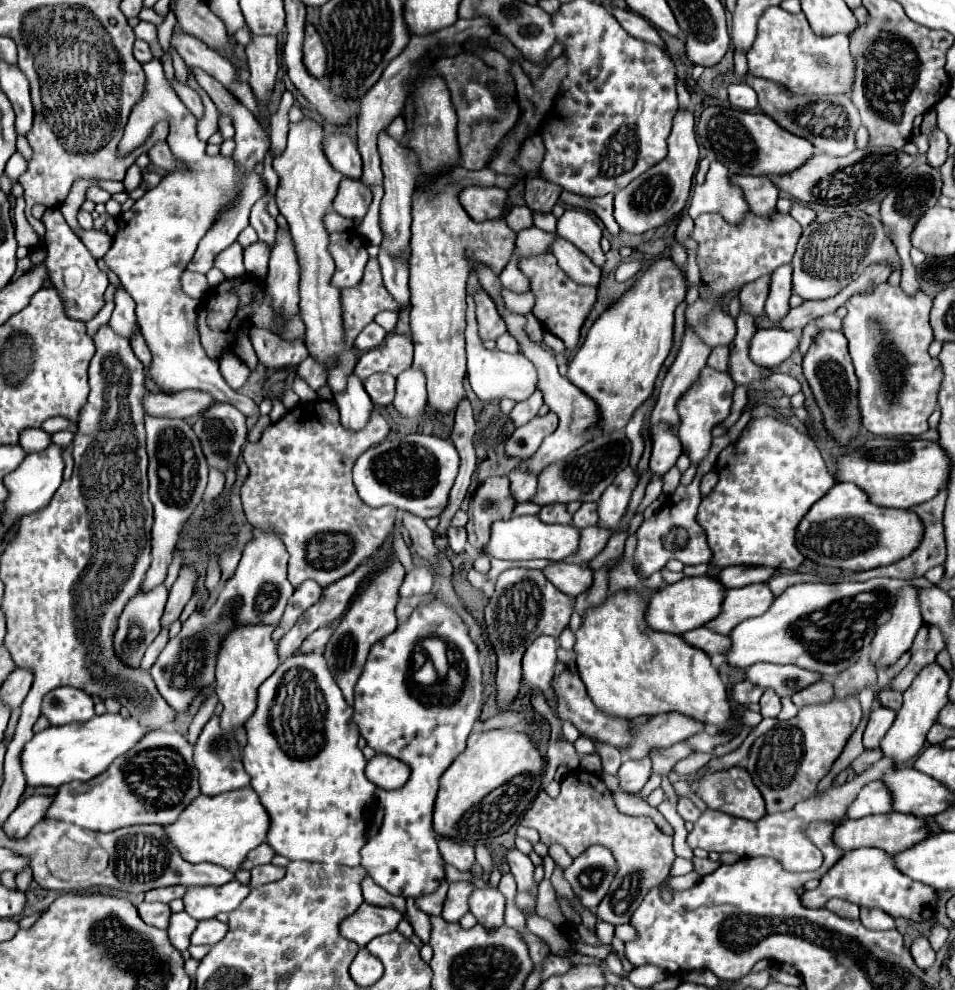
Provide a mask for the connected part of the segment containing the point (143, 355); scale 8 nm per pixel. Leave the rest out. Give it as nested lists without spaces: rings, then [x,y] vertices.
[[[139,334],[139,338],[135,338],[135,342],[131,342],[131,346],[133,346],[135,356],[137,356],[145,366],[149,366],[149,362],[151,362],[151,352],[147,350],[147,344],[143,342],[143,336],[141,336],[141,334]]]

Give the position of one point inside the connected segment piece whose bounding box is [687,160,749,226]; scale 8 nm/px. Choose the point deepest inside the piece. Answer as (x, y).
(718, 194)

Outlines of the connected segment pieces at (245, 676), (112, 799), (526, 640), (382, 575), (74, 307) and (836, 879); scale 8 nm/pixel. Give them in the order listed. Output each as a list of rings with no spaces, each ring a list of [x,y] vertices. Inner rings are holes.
[[[239,626],[225,640],[217,658],[217,696],[223,704],[221,712],[221,728],[233,732],[251,718],[257,706],[257,690],[259,686],[273,674],[279,666],[277,644],[271,640],[271,626]]]
[[[153,730],[127,754],[115,758],[103,774],[87,782],[59,786],[45,818],[71,822],[95,832],[113,832],[133,824],[167,826],[177,820],[181,810],[195,796],[199,796],[199,784],[193,766],[193,746],[179,732]],[[173,790],[179,802],[173,802]]]
[[[509,568],[499,574],[495,584],[495,594],[489,598],[485,608],[485,628],[487,638],[497,654],[497,704],[499,708],[507,708],[517,692],[521,680],[521,658],[525,648],[541,634],[559,638],[561,632],[569,626],[569,618],[575,608],[575,598],[557,590],[541,570],[529,568]]]
[[[391,552],[385,566],[381,566],[375,572],[375,576],[369,580],[369,584],[363,590],[359,590],[359,594],[353,598],[351,608],[339,620],[339,626],[335,628],[331,640],[327,642],[325,658],[327,658],[327,664],[335,676],[335,680],[339,682],[339,688],[343,690],[347,704],[353,704],[353,690],[363,672],[363,666],[365,666],[371,646],[375,642],[379,642],[381,638],[385,638],[387,634],[391,634],[391,630],[397,628],[395,606],[399,600],[399,586],[401,586],[403,578],[405,578],[405,568],[397,560],[395,552]]]
[[[47,208],[45,216],[43,216],[43,224],[47,228],[47,232],[45,232],[45,246],[47,246],[45,268],[47,268],[47,276],[53,284],[53,288],[57,290],[59,298],[63,300],[65,314],[73,320],[89,322],[105,306],[103,294],[109,286],[109,280],[103,274],[103,270],[97,266],[91,252],[85,248],[85,244],[69,228],[69,224],[65,222],[65,218],[59,214],[57,208]]]
[[[857,848],[845,852],[839,858],[839,862],[835,862],[835,866],[821,878],[821,884],[815,890],[807,890],[801,894],[801,904],[807,908],[823,908],[823,904],[831,898],[843,898],[857,906],[881,908],[891,916],[901,916],[913,922],[931,920],[937,902],[937,894],[931,886],[919,884],[903,876],[895,868],[893,858],[883,854],[883,850],[875,850],[875,848]]]

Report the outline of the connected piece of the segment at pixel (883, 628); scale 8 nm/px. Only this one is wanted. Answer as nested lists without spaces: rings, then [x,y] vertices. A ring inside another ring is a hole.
[[[903,586],[897,592],[895,604],[891,608],[891,618],[881,624],[873,636],[869,658],[873,666],[889,666],[905,654],[923,626],[923,618],[919,612],[919,588]]]

